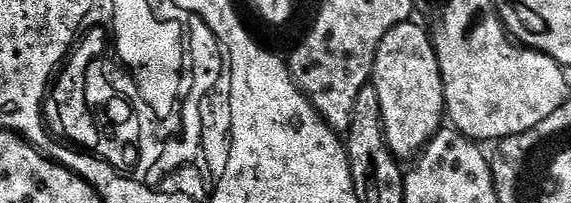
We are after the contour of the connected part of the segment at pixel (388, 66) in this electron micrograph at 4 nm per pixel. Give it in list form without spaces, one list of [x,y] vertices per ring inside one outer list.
[[[407,22],[392,26],[392,30],[388,30],[388,34],[384,34],[384,38],[374,54],[372,87],[376,90],[379,98],[378,109],[382,115],[382,129],[386,135],[386,141],[390,151],[398,158],[410,155],[413,157],[421,152],[427,142],[443,127],[446,111],[444,82],[440,74],[440,62],[434,49],[434,41],[429,31],[425,32],[420,25],[414,23]]]

